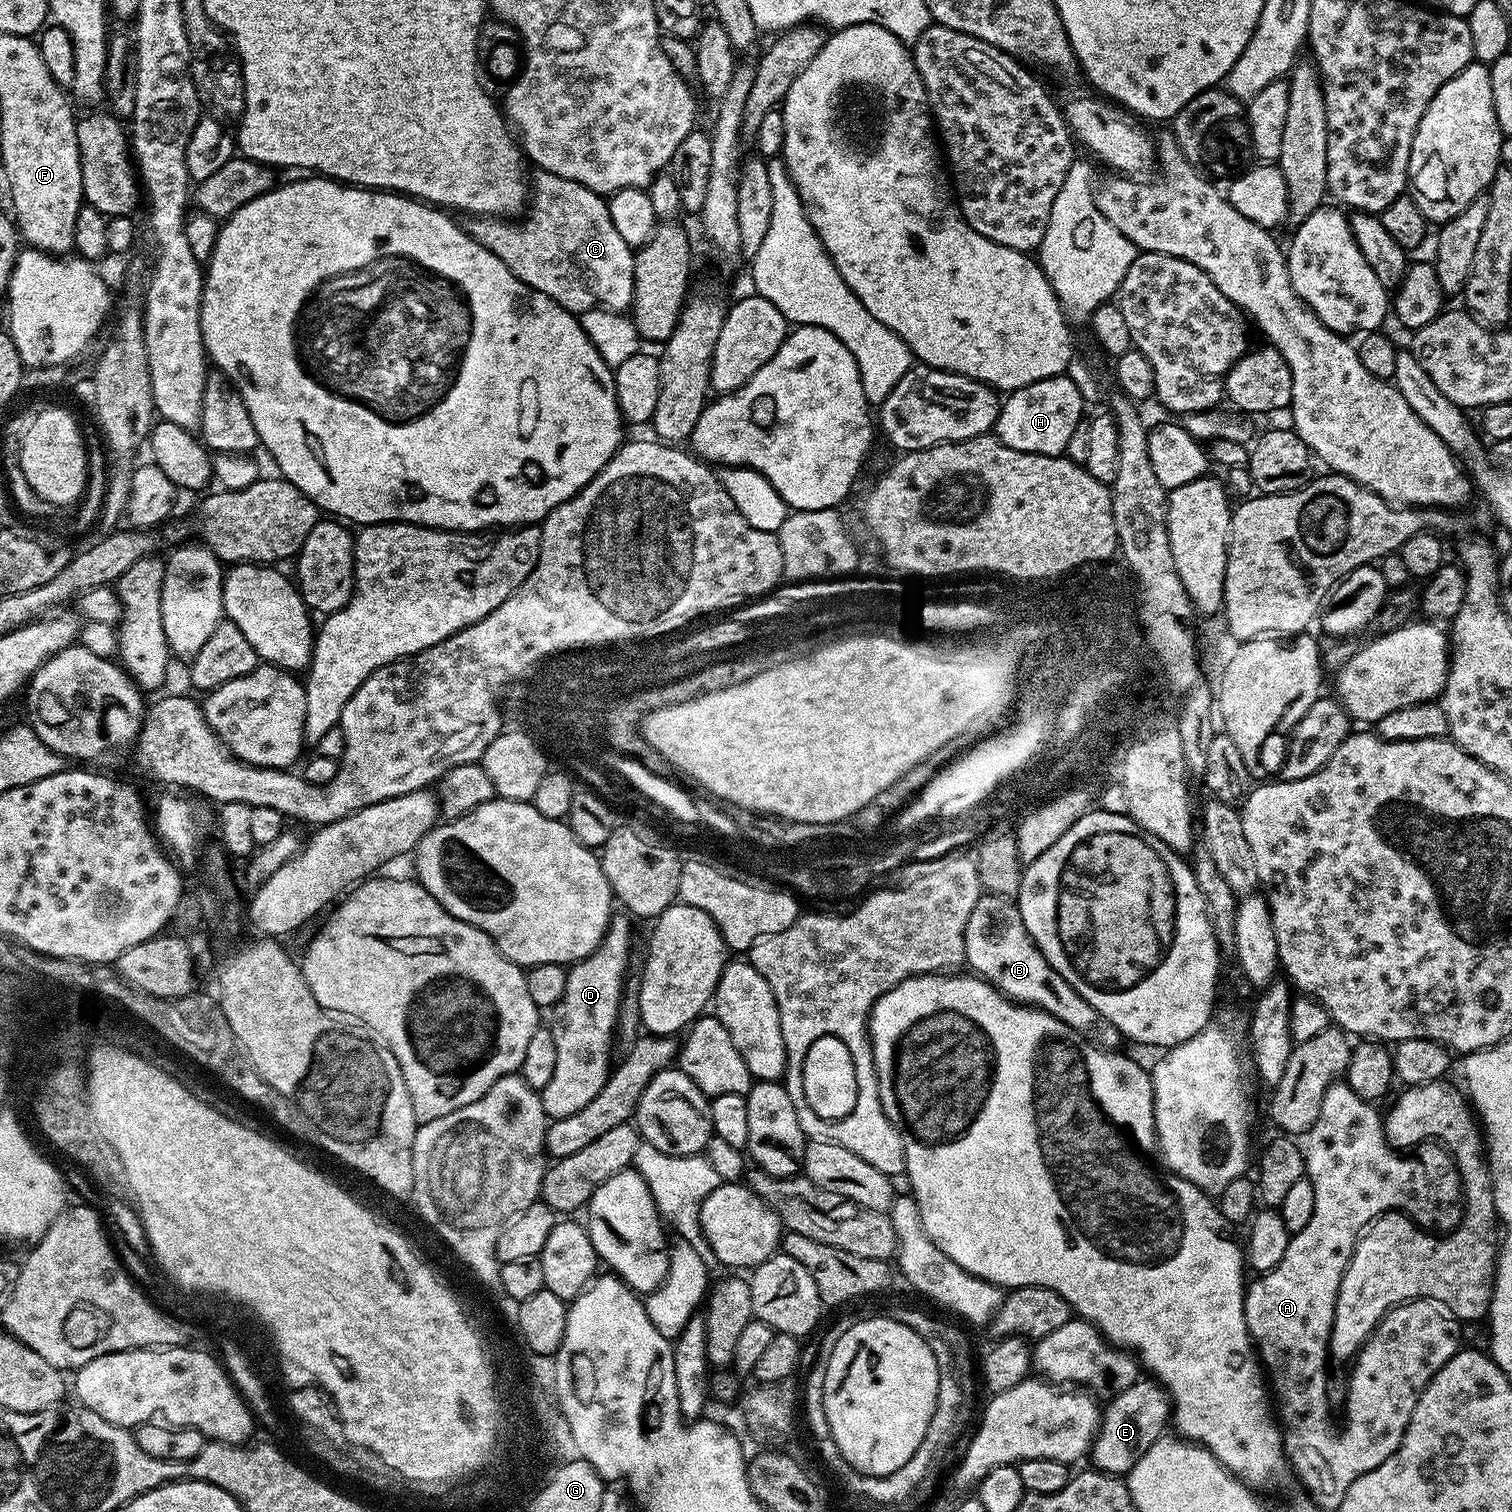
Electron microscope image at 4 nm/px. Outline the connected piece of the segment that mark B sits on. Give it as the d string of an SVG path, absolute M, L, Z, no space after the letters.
M993 892L981 895L980 900L970 910L970 922L966 922L964 935L964 958L969 968L980 979L999 990L1003 996L1017 1004L1035 1006L1054 1014L1066 1026L1078 1030L1089 1040L1109 1049L1116 1050L1121 1047L1120 1032L1109 1020L1102 1018L1086 998L1074 991L1065 982L1062 974L1058 974L1046 962L1042 950L1030 938L1026 930L1026 922L1018 910L1015 899L1010 896L999 896Z

